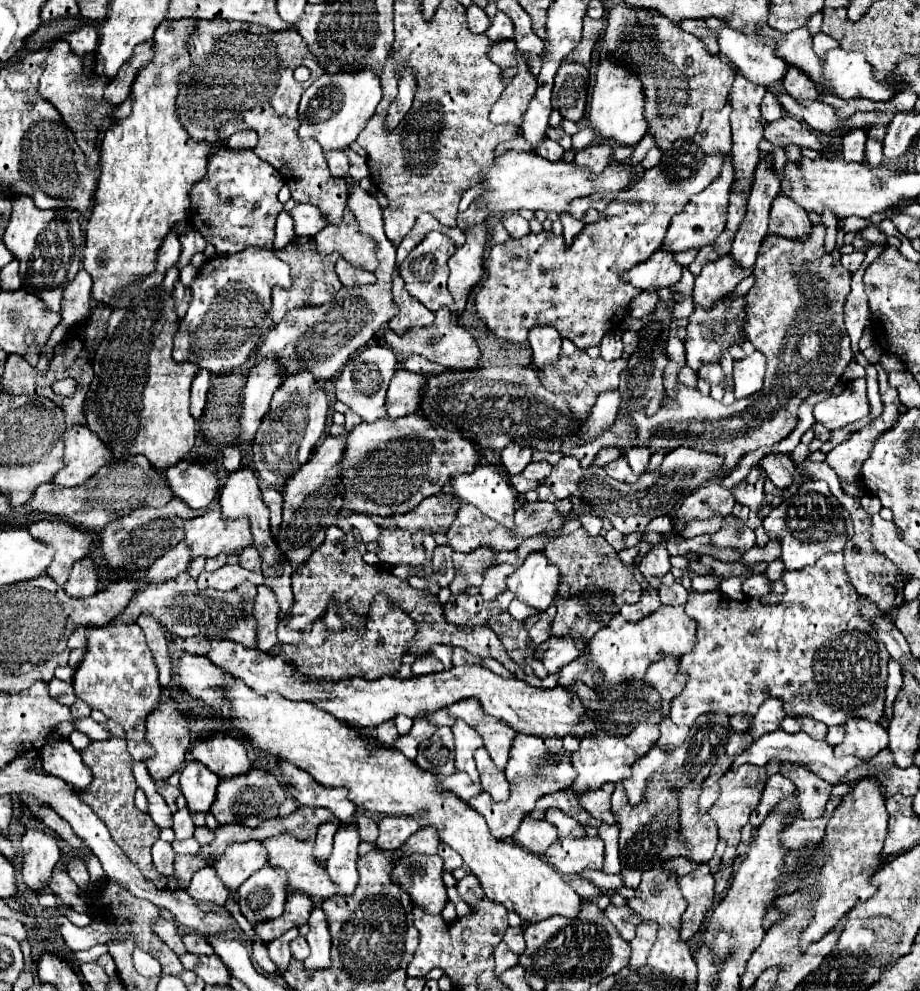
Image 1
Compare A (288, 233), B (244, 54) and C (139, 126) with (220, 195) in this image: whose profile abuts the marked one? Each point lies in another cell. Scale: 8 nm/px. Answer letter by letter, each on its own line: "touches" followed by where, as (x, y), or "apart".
A: touches (274, 229)
B: touches (269, 164)
C: touches (196, 182)

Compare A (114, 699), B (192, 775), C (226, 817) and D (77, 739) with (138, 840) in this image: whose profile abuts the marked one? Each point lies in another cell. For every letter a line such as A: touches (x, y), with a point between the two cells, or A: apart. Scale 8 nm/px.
A: touches (127, 749)
B: apart
C: apart
D: touches (86, 746)

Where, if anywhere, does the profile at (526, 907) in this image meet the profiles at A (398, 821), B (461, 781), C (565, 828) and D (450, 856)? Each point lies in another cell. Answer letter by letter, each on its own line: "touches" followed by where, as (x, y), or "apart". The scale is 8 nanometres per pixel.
A: touches (407, 815)
B: touches (449, 791)
C: apart
D: touches (454, 850)

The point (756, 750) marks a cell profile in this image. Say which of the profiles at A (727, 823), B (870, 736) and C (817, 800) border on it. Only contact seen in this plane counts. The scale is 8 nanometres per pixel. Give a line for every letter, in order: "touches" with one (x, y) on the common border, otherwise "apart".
A: touches (749, 763)
B: touches (850, 755)
C: touches (810, 769)

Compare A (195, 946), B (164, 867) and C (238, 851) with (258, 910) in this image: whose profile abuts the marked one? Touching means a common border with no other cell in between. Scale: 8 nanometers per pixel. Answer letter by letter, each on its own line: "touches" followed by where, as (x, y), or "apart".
A: apart
B: apart
C: touches (249, 876)

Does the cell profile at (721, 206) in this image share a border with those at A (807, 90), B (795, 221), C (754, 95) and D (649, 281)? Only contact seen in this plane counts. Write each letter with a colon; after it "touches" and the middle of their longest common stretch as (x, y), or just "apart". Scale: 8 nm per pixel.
A: apart
B: apart
C: touches (733, 173)
D: touches (666, 250)

